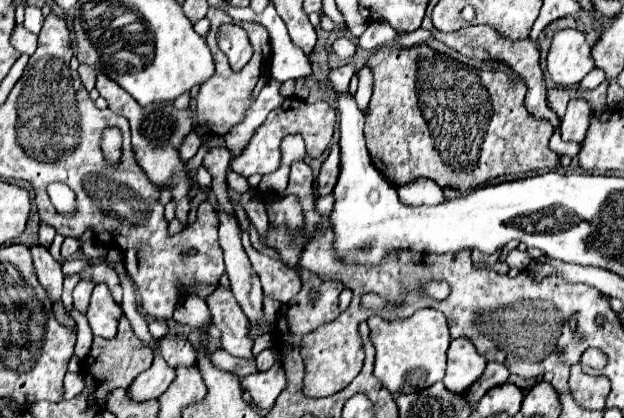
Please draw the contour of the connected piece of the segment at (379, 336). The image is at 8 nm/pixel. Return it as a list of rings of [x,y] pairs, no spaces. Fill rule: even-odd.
[[[417,310],[411,318],[387,322],[381,316],[371,316],[367,320],[369,336],[375,346],[375,378],[383,382],[383,386],[391,394],[409,394],[429,388],[431,384],[443,380],[445,372],[445,352],[449,348],[449,328],[443,312],[439,310]]]

